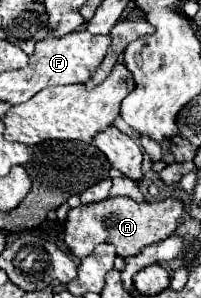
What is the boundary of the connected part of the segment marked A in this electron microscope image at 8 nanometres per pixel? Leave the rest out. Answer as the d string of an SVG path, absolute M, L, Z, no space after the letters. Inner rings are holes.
M108 197L106 201L78 205L76 209L68 211L64 223L64 243L78 259L90 255L98 243L110 243L116 247L118 257L130 257L144 247L170 237L182 213L184 205L174 197L158 203L136 203L130 197Z

